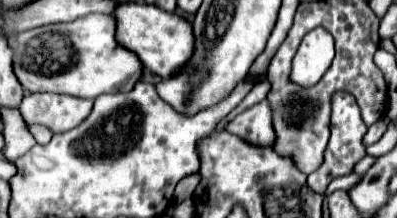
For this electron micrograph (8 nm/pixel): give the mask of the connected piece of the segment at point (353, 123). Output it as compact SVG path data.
M337 91L331 97L331 139L329 139L329 145L327 145L327 151L325 151L325 161L323 161L323 165L315 173L311 173L307 177L307 183L309 183L309 187L315 193L325 193L327 185L335 177L349 175L353 171L355 163L361 157L365 157L365 143L363 143L365 131L367 131L367 127L361 121L361 115L359 115L359 107L357 107L355 97L351 97L347 91Z

